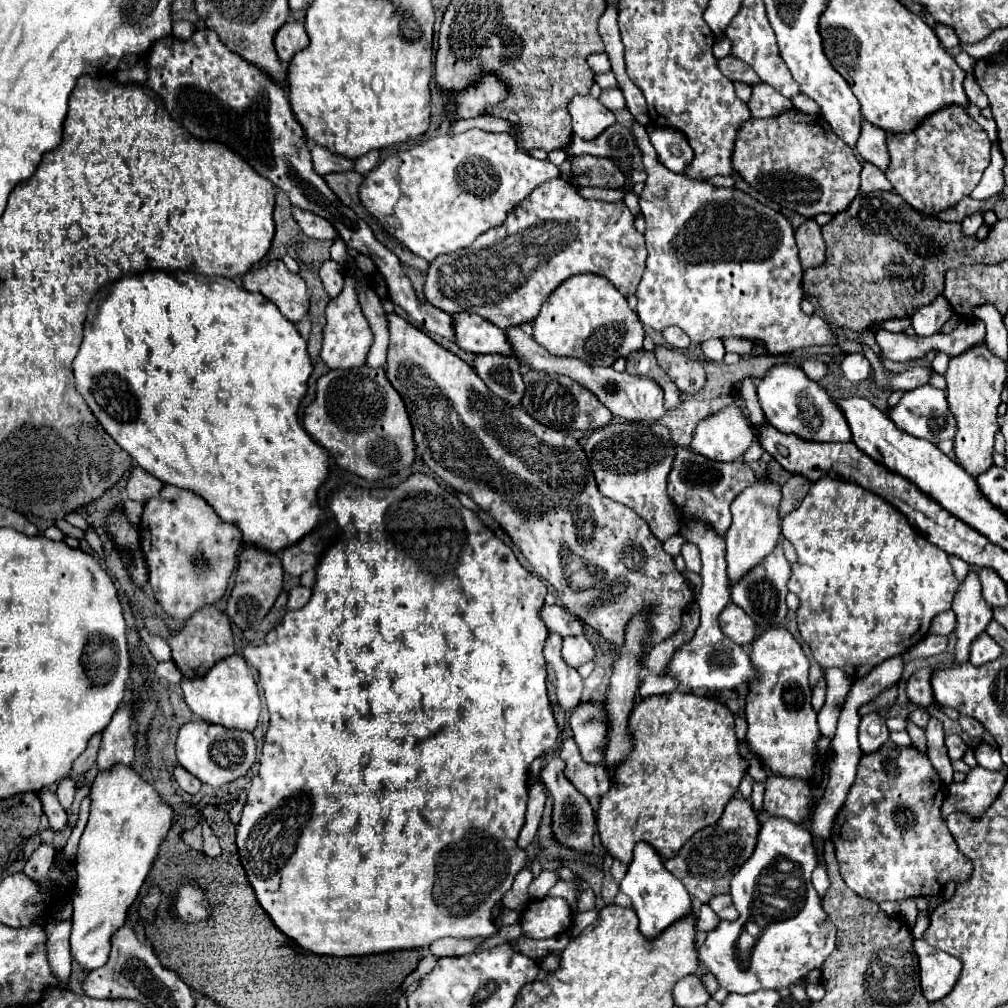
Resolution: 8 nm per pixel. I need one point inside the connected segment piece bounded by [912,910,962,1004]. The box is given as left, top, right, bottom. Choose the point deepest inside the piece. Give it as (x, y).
(939, 971)

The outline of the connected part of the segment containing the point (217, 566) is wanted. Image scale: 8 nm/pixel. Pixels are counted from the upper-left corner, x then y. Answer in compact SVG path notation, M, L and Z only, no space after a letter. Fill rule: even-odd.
M164 486L162 492L144 504L142 522L138 526L140 548L148 566L150 586L154 590L156 600L164 606L168 614L178 620L188 620L192 612L206 604L214 604L226 590L228 578L236 568L236 556L242 544L240 530L228 522L224 522L204 498L190 490L182 490L176 486Z

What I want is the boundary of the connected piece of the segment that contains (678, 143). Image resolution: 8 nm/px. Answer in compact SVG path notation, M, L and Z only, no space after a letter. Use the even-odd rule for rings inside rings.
M654 126L648 130L650 134L650 142L656 148L658 160L672 172L684 172L684 168L692 162L694 152L688 144L688 140L684 138L684 134L680 134L680 130L672 130L672 128L660 128Z

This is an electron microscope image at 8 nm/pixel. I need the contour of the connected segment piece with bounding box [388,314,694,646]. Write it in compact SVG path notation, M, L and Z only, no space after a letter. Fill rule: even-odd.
M388 314L390 350L388 350L388 380L402 396L412 426L416 450L430 470L448 486L470 496L484 512L488 512L522 550L534 572L548 580L560 596L564 608L578 616L588 626L596 628L606 640L624 646L628 622L644 610L652 608L652 646L668 640L680 628L680 618L694 594L684 582L684 576L674 568L672 556L662 550L662 542L650 532L648 524L628 506L600 494L586 454L576 438L550 426L538 424L522 406L510 406L480 380L476 370L460 360L450 350L436 344L422 330L396 314ZM566 554L582 558L588 568L604 572L608 582L602 588L576 588L570 582Z

